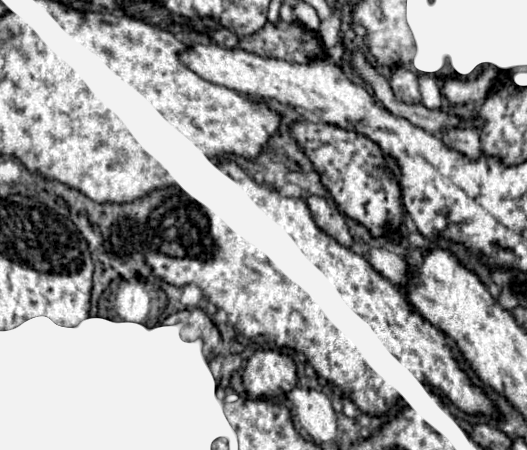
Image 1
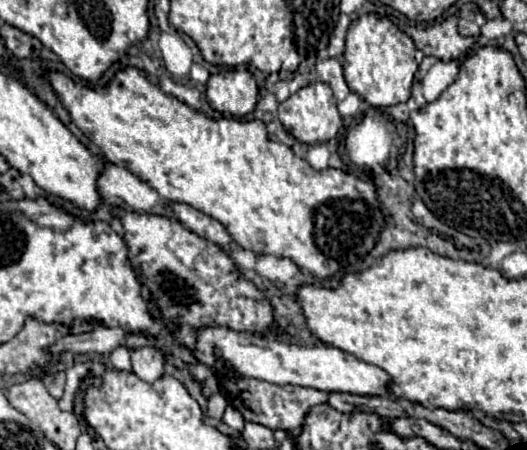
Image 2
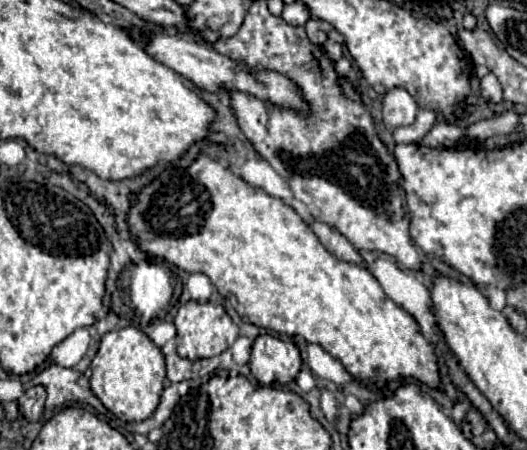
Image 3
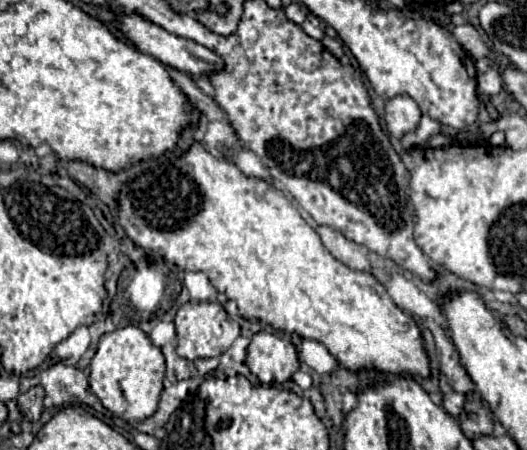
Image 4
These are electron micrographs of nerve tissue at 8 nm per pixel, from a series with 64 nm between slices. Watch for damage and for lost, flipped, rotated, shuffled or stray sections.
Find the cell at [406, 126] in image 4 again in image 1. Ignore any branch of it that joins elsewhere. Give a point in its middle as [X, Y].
[405, 88]

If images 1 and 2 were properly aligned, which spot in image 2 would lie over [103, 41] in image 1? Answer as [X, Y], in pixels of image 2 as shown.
[453, 379]

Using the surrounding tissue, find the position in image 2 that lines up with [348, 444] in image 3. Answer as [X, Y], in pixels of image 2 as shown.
[152, 18]

